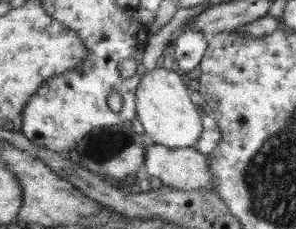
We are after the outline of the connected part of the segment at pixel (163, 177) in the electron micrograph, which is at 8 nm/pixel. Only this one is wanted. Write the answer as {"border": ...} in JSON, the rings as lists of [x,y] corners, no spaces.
{"border":[[[149,144],[145,146],[145,171],[149,176],[157,177],[163,186],[180,190],[207,190],[213,192],[212,175],[208,171],[208,157],[195,149],[173,148]]]}

